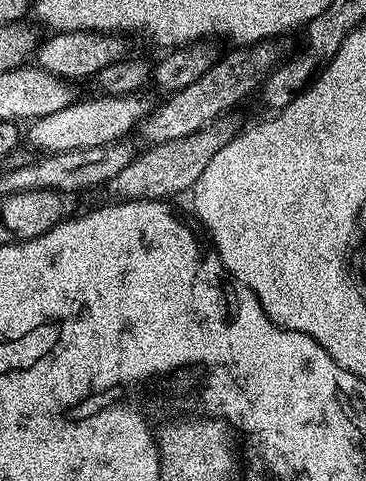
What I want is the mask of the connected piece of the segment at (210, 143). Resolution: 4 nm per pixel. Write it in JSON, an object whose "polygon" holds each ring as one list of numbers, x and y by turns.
{"polygon":[[223,116,212,120,204,128,184,136,180,140,168,140,159,146,150,146,146,151,135,153,132,164,128,168,116,172,108,183,110,198,114,200,129,200,131,198,157,198,159,200,173,199,173,194,189,191,200,180,200,172,208,168,208,160,231,142,240,132,240,125,234,116]]}

